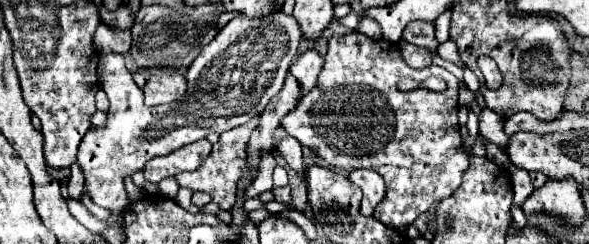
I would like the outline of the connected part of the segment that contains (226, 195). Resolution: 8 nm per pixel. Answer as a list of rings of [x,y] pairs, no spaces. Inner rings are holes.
[[[255,115],[255,119],[251,119],[251,123],[245,123],[243,127],[235,127],[231,131],[221,133],[219,141],[213,145],[211,155],[207,161],[201,163],[199,169],[191,171],[191,173],[183,173],[177,175],[177,183],[183,187],[189,187],[191,191],[205,191],[211,195],[211,199],[221,207],[221,209],[231,209],[235,203],[235,191],[237,191],[237,181],[245,171],[245,149],[247,149],[247,141],[249,141],[249,131],[255,129],[255,123],[259,121],[259,115]]]

